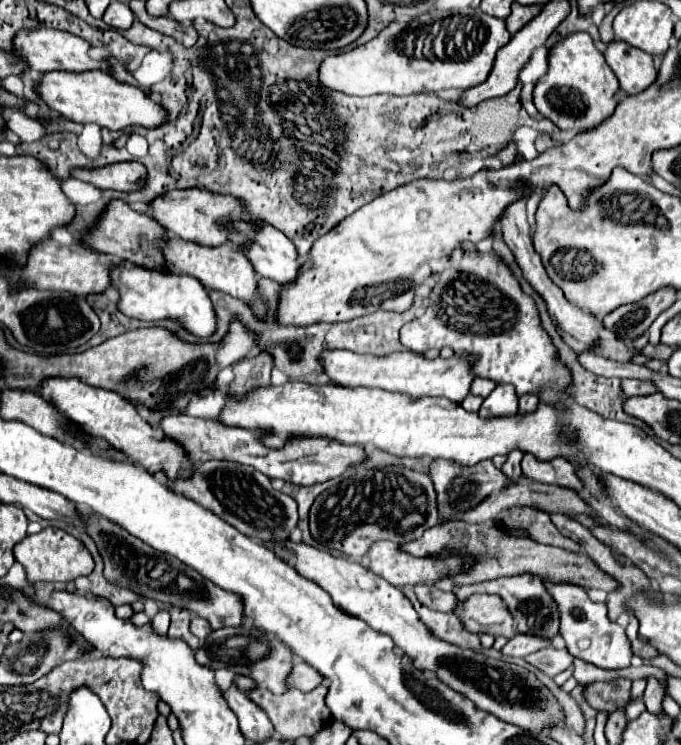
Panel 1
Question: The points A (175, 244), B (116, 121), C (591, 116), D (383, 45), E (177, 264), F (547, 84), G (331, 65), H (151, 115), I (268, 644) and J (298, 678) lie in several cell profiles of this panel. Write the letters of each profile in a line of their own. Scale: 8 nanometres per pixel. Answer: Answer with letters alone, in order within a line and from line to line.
A E
B H
C F
D G
I
J

